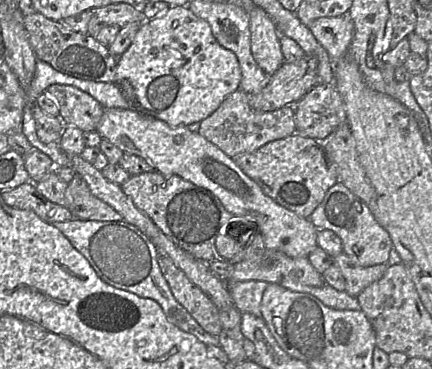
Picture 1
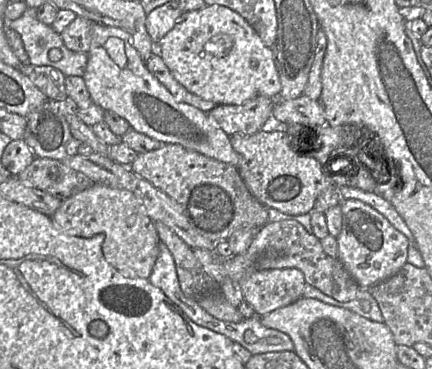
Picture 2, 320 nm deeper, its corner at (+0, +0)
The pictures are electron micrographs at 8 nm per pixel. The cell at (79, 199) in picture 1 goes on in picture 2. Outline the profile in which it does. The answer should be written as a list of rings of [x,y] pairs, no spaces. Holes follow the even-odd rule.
[[[36,157],[18,175],[13,175],[20,181],[40,190],[43,190],[61,201],[89,188],[94,182],[85,174],[76,171],[60,160]]]

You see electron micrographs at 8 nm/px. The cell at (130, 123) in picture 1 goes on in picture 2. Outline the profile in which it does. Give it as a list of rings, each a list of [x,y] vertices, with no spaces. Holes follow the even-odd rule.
[[[94,23],[87,56],[82,77],[91,102],[104,111],[111,111],[122,117],[135,131],[163,144],[178,144],[238,167],[239,156],[232,148],[230,136],[207,113],[174,99],[165,86],[148,71],[145,61],[134,48],[129,33],[118,27]]]

